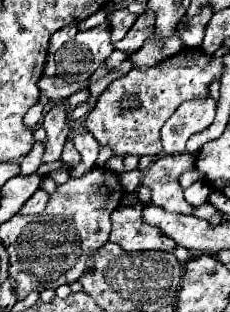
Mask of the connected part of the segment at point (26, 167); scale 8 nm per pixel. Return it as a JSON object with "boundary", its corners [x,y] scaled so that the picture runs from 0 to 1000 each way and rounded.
{"boundary":[[[152,455],[152,468],[135,474],[135,487],[91,513],[91,558],[126,564],[126,558],[152,558],[170,526],[178,526],[178,500],[187,500],[187,462],[178,455]]]}

